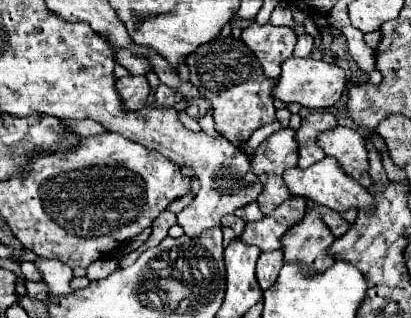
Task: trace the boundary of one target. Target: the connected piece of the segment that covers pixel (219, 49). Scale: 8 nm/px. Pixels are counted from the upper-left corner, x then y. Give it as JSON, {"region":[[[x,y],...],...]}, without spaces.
{"region":[[[218,37],[188,55],[186,65],[190,69],[190,83],[204,99],[210,101],[214,109],[216,131],[236,147],[240,147],[242,141],[248,141],[258,127],[276,121],[276,109],[272,105],[272,89],[276,81],[264,75],[260,61],[242,41],[234,37]]]}

